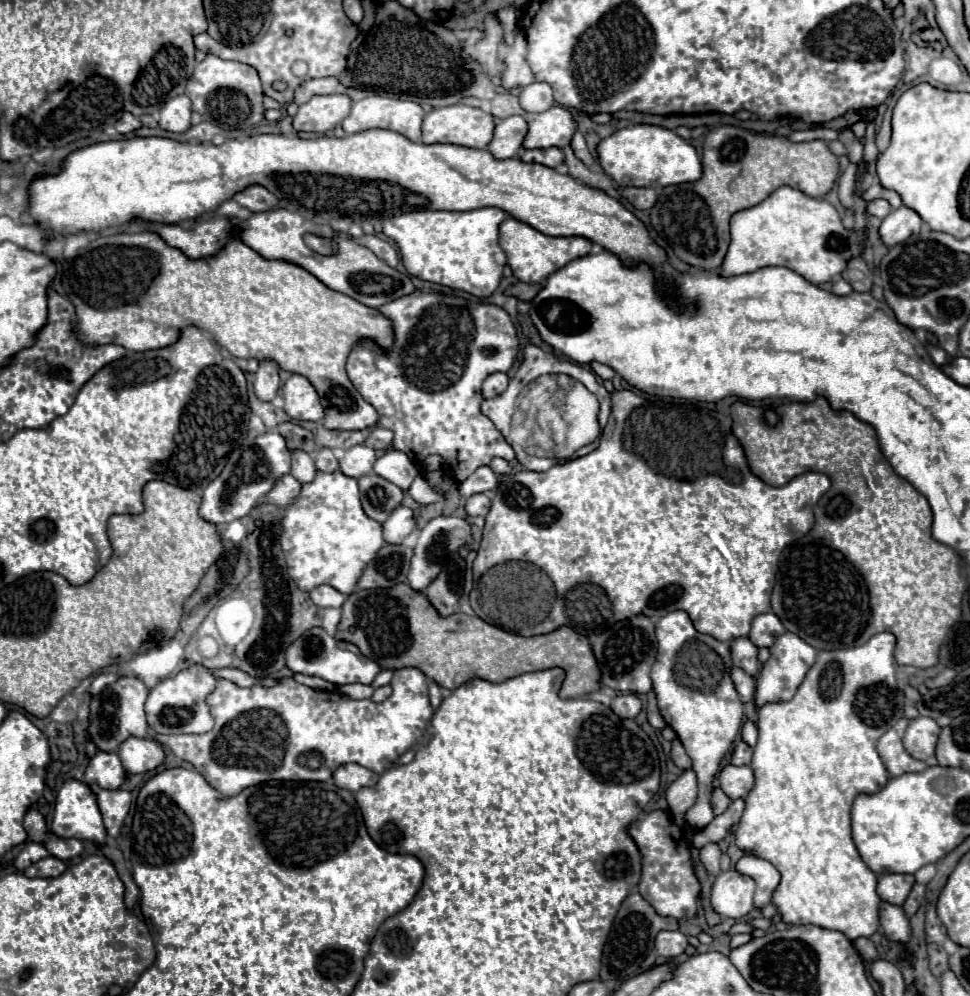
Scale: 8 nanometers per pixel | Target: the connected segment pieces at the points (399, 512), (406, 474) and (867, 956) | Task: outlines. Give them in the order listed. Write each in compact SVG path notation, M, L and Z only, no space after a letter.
M399 506L383 524L383 538L389 544L401 544L415 530L415 526L417 524L415 524L413 512L405 506Z
M387 450L373 466L373 470L383 476L385 480L397 484L403 492L409 490L415 476L419 474L419 468L413 460L409 460L407 454L401 454L399 450Z
M857 938L857 940L855 940L855 946L857 946L859 954L863 956L863 960L867 960L867 962L875 962L875 960L879 958L877 948L875 948L875 944L873 944L869 938Z

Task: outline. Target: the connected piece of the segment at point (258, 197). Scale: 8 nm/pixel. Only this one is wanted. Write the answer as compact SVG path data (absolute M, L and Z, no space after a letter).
M249 186L243 192L235 194L233 200L251 212L267 212L277 206L277 198L263 186Z

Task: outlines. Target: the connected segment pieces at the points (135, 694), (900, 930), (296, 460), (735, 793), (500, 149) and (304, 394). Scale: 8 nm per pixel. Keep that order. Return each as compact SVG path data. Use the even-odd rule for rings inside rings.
M125 676L109 684L101 694L91 698L89 704L89 720L85 728L87 740L91 740L101 752L117 752L117 748L129 736L147 736L147 720L145 720L145 700L149 696L149 688L135 676Z
M881 902L879 918L881 918L883 932L891 942L903 944L903 942L909 940L911 926L909 926L909 918L907 918L907 914L905 914L905 910L901 906L893 906L889 902Z
M297 450L297 452L291 454L291 458L293 458L293 462L291 462L291 476L295 476L301 484L309 484L309 482L313 482L315 474L317 474L313 456L307 454L307 452Z
M729 764L721 770L719 782L721 782L721 788L725 790L725 794L731 800L737 800L737 798L745 798L751 792L751 788L755 784L755 776L749 766Z
M509 116L495 124L495 134L487 150L497 160L513 158L521 152L521 142L527 134L527 122L523 116Z
M293 374L281 388L283 400L285 400L285 412L293 420L323 420L325 412L319 402L319 394L313 388L313 384L301 376Z

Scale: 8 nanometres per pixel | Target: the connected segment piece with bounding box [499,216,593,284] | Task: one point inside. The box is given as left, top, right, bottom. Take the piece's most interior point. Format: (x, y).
(532, 256)

